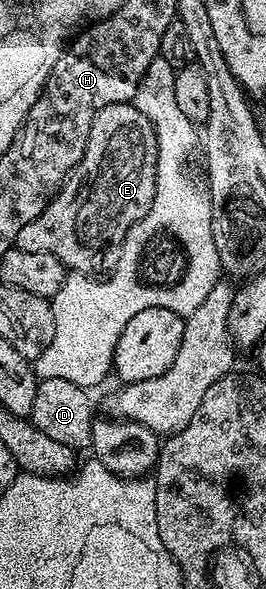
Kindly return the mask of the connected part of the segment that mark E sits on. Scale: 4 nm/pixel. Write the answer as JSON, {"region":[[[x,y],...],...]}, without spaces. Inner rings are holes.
{"region":[[[132,103],[109,105],[94,117],[92,131],[80,163],[66,179],[66,184],[50,200],[48,207],[22,228],[17,248],[24,251],[44,251],[56,255],[67,270],[97,274],[97,269],[121,247],[126,236],[138,229],[140,219],[148,215],[156,195],[156,167],[158,166],[158,135],[152,122]]]}

